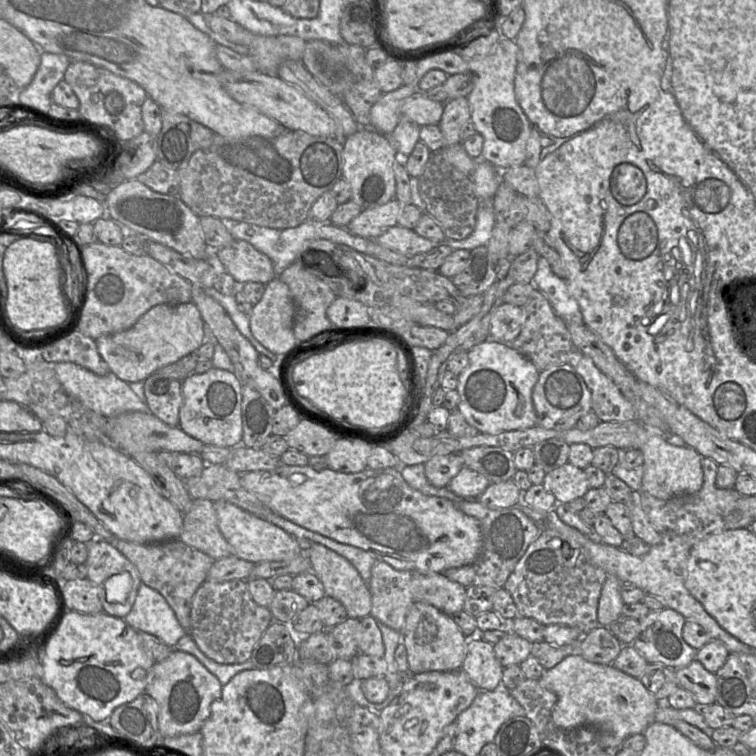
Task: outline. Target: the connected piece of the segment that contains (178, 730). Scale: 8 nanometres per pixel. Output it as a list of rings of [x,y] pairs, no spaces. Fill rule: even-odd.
[[[173,649],[162,661],[156,661],[151,670],[151,681],[145,693],[153,697],[158,704],[158,728],[163,737],[175,737],[200,731],[210,715],[211,704],[221,696],[222,684],[203,664],[190,653]]]

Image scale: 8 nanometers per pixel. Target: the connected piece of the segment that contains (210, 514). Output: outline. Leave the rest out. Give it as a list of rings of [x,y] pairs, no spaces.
[[[194,499],[191,509],[183,514],[179,540],[209,555],[214,560],[232,555],[231,546],[218,527],[214,502]]]

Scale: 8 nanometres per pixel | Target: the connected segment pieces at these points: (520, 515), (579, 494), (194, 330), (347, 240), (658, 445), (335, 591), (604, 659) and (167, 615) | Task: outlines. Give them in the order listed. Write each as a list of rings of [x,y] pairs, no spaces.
[[[464,499],[456,505],[464,514],[480,522],[483,546],[473,563],[450,568],[443,574],[465,588],[470,586],[491,587],[495,590],[503,588],[528,546],[540,534],[539,529],[520,507],[489,509],[478,502],[478,499]]]
[[[569,462],[547,472],[541,485],[555,497],[557,503],[582,498],[590,489],[584,469]]]
[[[191,301],[178,305],[155,305],[142,315],[129,329],[103,335],[95,339],[98,352],[108,364],[110,372],[128,383],[144,381],[163,366],[176,363],[184,356],[195,352],[205,341],[206,325],[197,306]]]
[[[306,220],[300,225],[287,229],[274,229],[269,227],[262,227],[246,222],[232,222],[228,223],[229,231],[235,240],[245,240],[253,245],[258,251],[267,255],[274,266],[276,275],[280,274],[284,269],[293,264],[297,259],[302,245],[313,239],[326,239],[331,242],[343,244],[352,249],[366,254],[366,248],[370,241],[375,239],[366,239],[350,233],[346,228],[337,227],[330,222],[319,223],[311,220]]]
[[[652,432],[652,435],[640,447],[644,457],[640,492],[663,500],[681,494],[695,493],[703,484],[702,457],[693,448],[677,447],[668,443],[666,435]]]
[[[315,542],[303,552],[307,553],[311,561],[310,571],[322,582],[325,595],[341,602],[349,618],[361,619],[370,615],[372,608],[370,591],[357,569],[346,558]]]
[[[598,626],[584,634],[577,642],[577,652],[585,660],[599,664],[611,664],[619,655],[622,644],[608,628]]]
[[[144,583],[139,586],[135,602],[124,620],[135,630],[152,634],[172,648],[186,634],[164,596]]]

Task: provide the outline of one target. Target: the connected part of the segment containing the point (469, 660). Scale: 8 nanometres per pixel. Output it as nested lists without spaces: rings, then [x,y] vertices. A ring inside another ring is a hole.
[[[469,638],[461,670],[479,691],[502,686],[503,667],[494,654],[494,646],[480,638]]]

